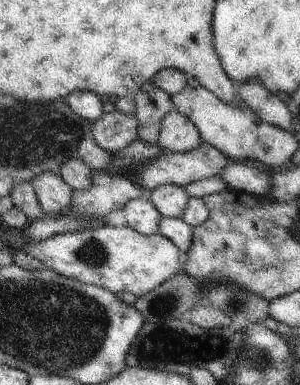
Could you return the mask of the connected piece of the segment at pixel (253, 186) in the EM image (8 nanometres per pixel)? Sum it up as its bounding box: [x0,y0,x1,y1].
[221,161,272,197]

